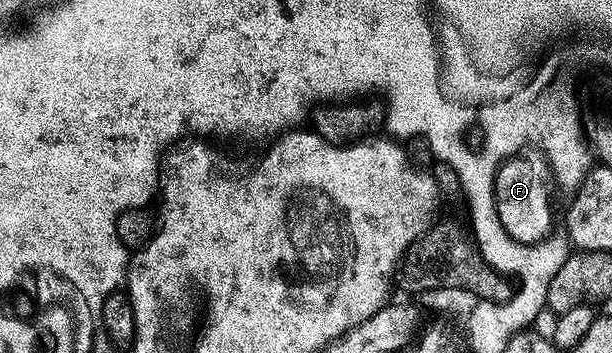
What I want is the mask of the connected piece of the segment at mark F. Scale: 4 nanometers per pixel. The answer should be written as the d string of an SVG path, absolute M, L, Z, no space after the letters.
M529 151L509 158L496 175L496 211L504 230L517 242L532 245L550 234L551 209L548 183L551 183L549 165L542 154Z

